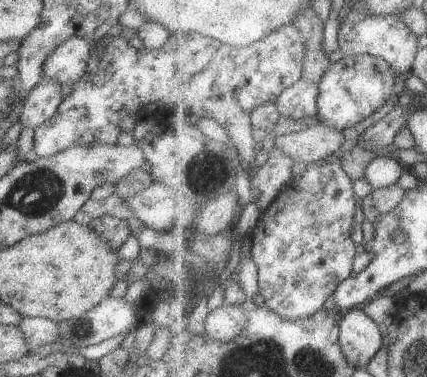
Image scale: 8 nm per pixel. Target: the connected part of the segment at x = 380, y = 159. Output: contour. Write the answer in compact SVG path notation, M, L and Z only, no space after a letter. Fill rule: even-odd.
M378 156L367 168L367 180L373 190L398 185L408 169L397 156Z

